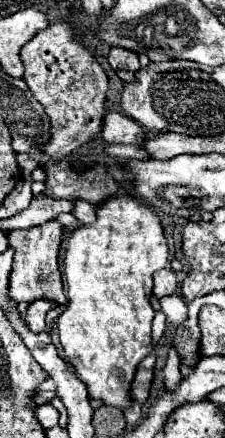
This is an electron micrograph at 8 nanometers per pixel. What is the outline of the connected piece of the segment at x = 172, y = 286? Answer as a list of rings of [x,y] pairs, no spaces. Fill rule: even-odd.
[[[171,267],[159,269],[157,273],[153,273],[153,283],[155,283],[153,293],[155,293],[157,297],[165,297],[165,295],[175,293],[175,289],[177,289],[177,277],[175,277],[175,271],[173,271]]]

